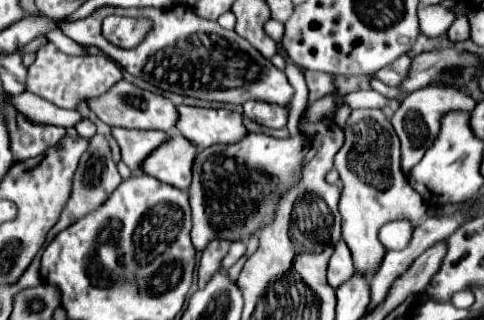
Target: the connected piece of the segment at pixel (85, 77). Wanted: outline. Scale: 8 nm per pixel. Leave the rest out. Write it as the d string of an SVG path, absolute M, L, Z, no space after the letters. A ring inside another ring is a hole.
M46 43L38 49L34 65L28 67L26 85L28 91L48 99L50 103L64 109L74 109L80 99L86 99L90 95L102 95L102 91L108 91L120 79L120 67L106 55L66 55L60 53L52 43Z

